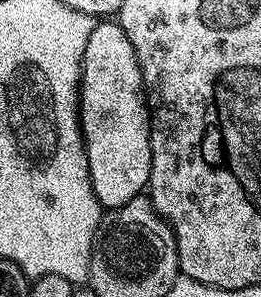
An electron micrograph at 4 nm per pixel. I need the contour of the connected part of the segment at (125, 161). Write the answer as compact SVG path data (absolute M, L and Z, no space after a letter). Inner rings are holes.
M102 21L88 37L88 49L82 58L82 86L80 88L80 126L86 143L86 156L90 180L99 204L113 209L137 198L147 190L152 169L152 145L150 144L150 109L146 102L146 89L142 86L140 65L136 61L136 49L117 21Z

